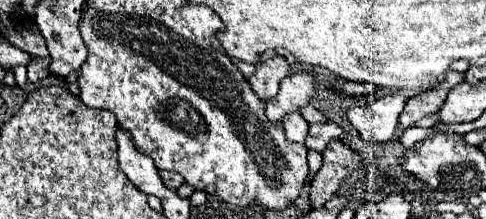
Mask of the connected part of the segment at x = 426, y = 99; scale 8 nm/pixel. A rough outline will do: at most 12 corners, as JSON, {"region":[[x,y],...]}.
{"region":[[449,71],[435,89],[411,97],[399,117],[401,129],[437,113],[463,73]]}

